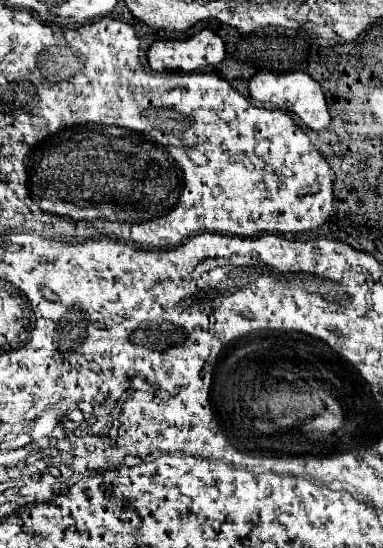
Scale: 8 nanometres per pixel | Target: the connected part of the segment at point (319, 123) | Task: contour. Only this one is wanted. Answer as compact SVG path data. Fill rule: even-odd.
M257 73L249 79L247 87L249 87L249 95L255 103L259 103L263 107L269 107L269 109L283 109L283 111L295 113L311 131L321 131L331 121L321 85L305 73L285 73L285 75Z

